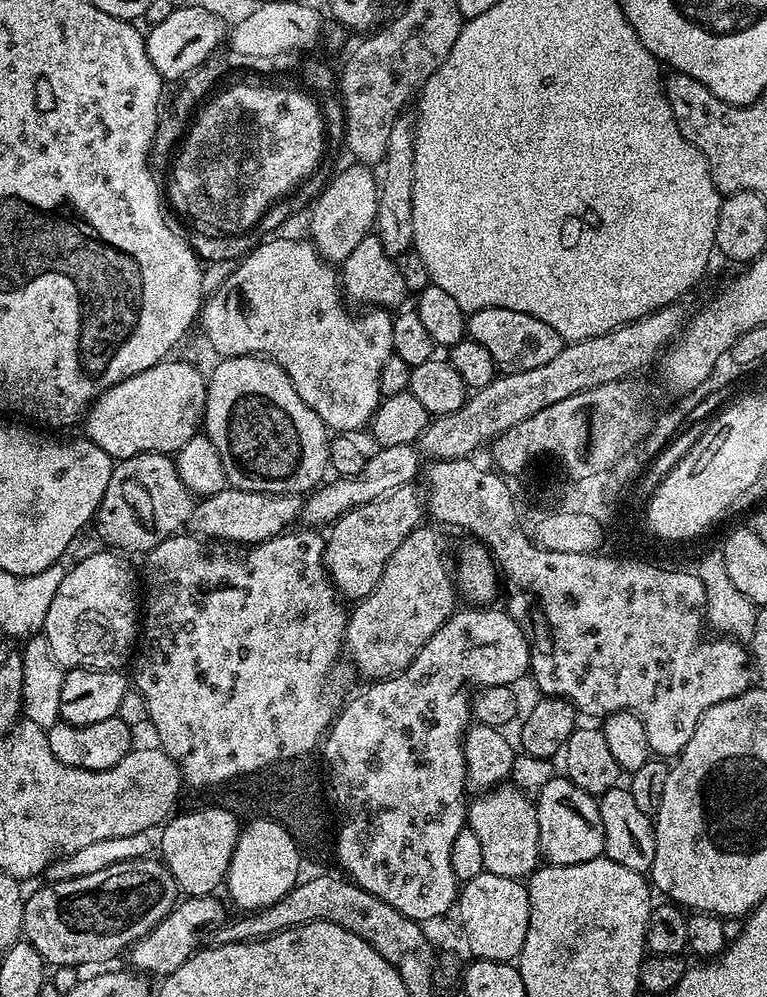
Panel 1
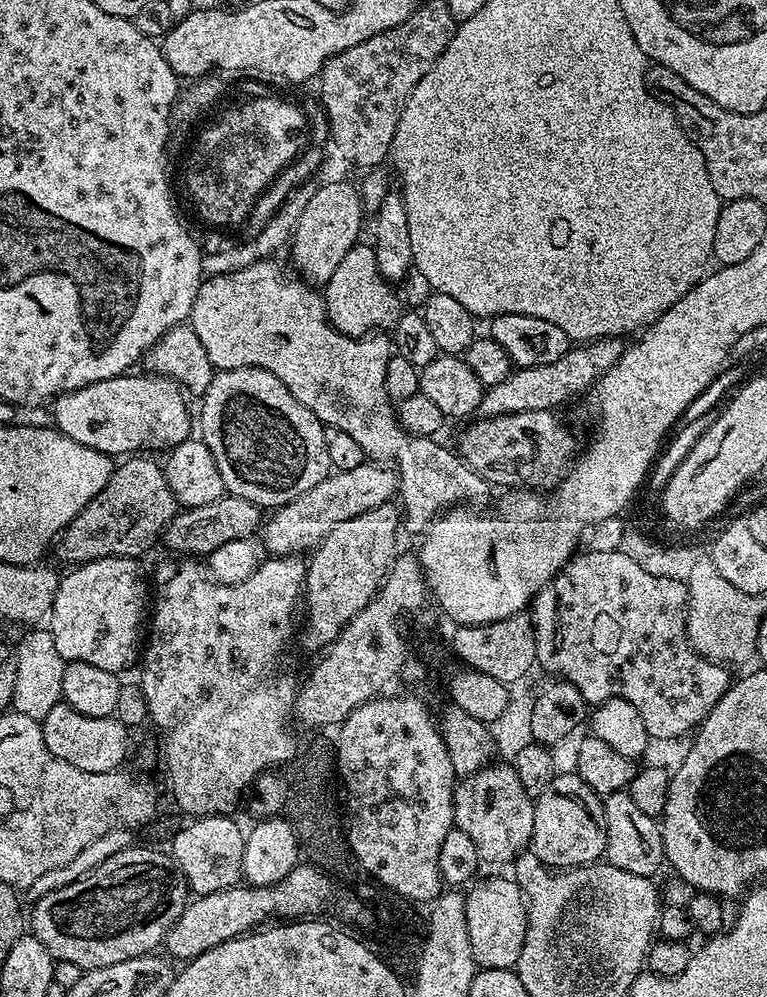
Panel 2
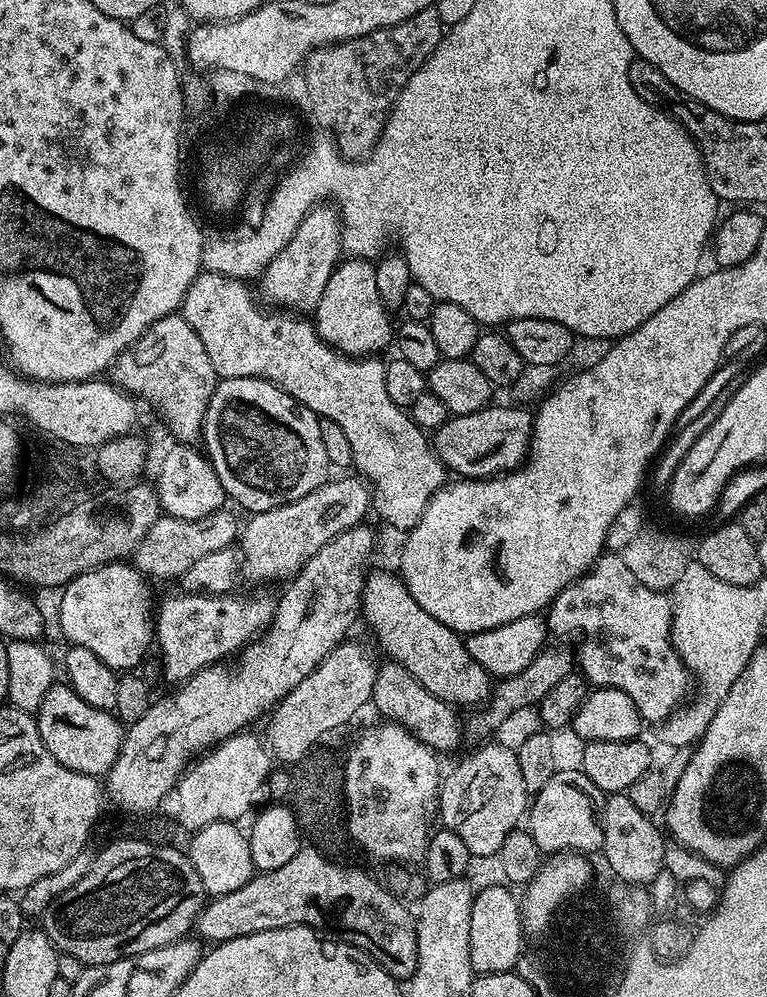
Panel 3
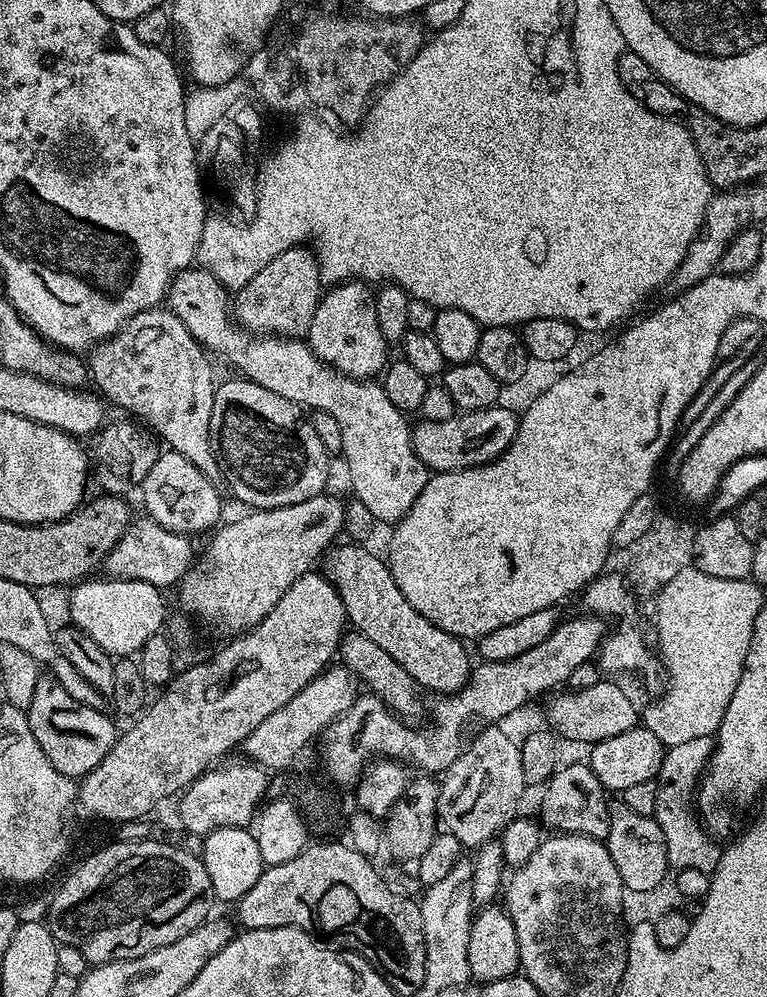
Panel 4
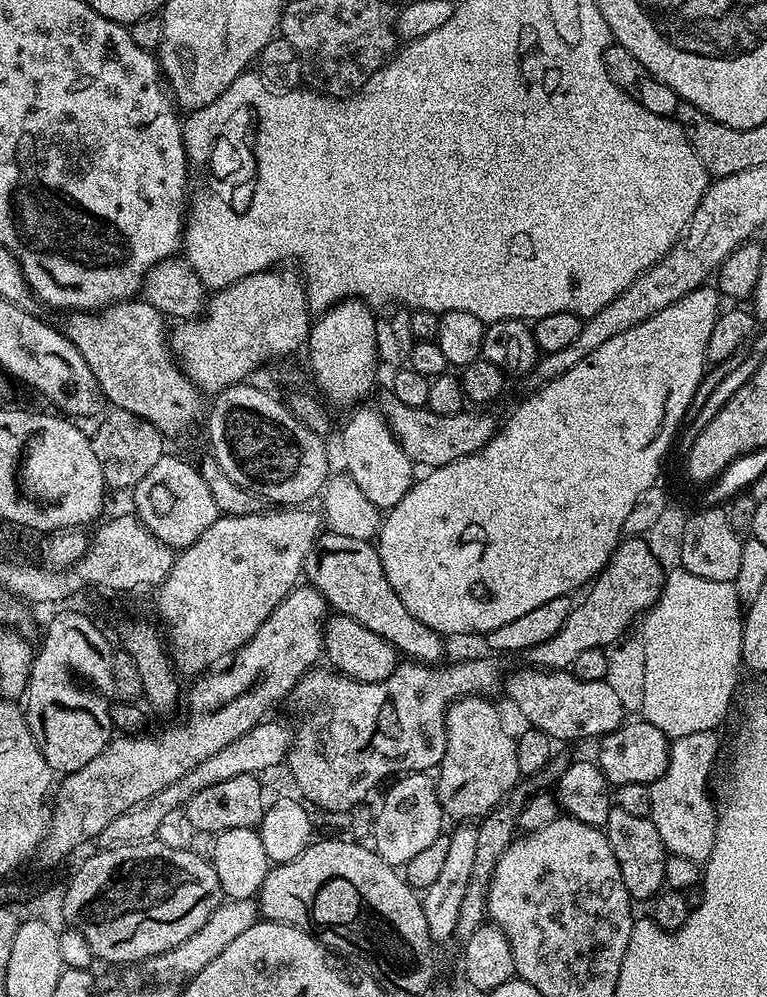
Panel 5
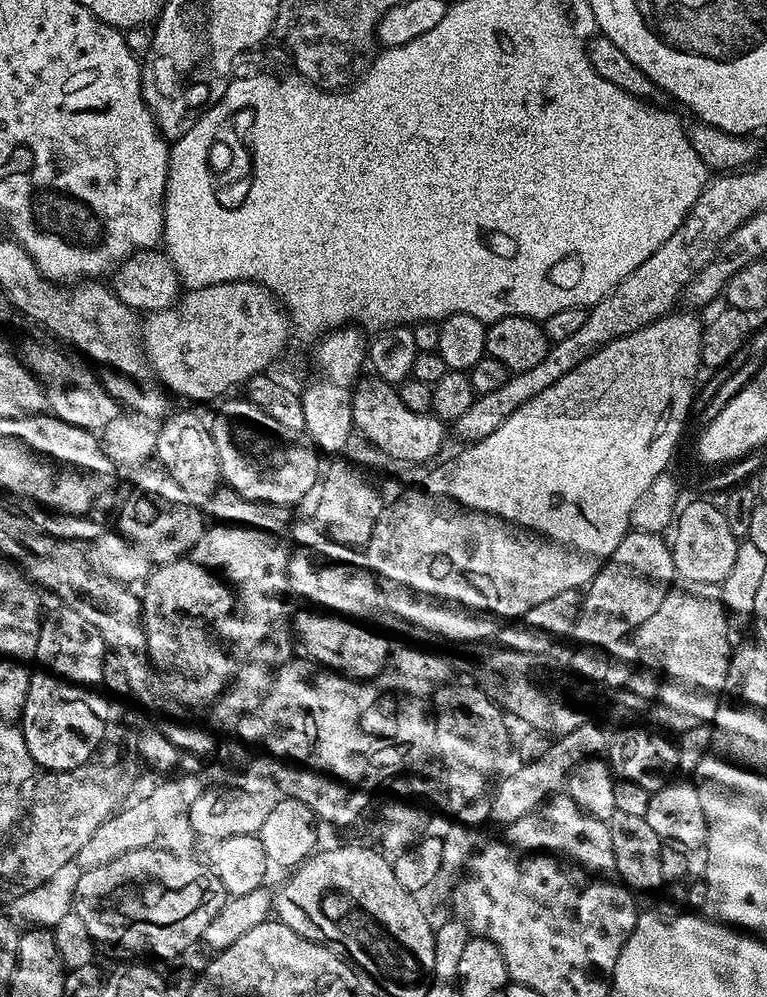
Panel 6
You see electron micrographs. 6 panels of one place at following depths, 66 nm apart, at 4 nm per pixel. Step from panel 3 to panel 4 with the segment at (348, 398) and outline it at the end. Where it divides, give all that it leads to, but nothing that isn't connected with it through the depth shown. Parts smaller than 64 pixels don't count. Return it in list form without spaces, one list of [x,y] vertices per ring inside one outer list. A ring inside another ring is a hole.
[[[193,266],[182,269],[168,287],[166,307],[184,323],[190,334],[194,334],[201,346],[213,357],[221,356],[230,367],[237,368],[240,371],[237,373],[243,379],[253,380],[258,386],[266,386],[266,390],[274,390],[274,394],[282,394],[282,398],[292,400],[305,409],[328,412],[333,418],[338,418],[338,426],[342,429],[342,459],[352,479],[352,492],[356,495],[353,497],[362,506],[366,506],[366,510],[370,510],[373,521],[380,523],[381,520],[387,526],[395,525],[397,520],[408,513],[410,506],[414,506],[418,494],[422,494],[426,486],[430,470],[420,461],[416,447],[412,445],[412,428],[404,421],[407,420],[405,413],[400,412],[398,406],[390,402],[390,398],[386,398],[383,383],[375,379],[355,380],[337,368],[328,367],[314,355],[303,339],[257,334],[239,327],[230,307],[229,289],[218,282],[218,278],[214,278],[214,274],[210,274],[207,268]]]

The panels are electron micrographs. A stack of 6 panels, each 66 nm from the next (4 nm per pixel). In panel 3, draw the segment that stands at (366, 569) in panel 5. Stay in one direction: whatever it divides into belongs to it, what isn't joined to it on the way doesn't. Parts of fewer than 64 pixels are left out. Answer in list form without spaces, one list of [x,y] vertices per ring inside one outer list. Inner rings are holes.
[[[369,571],[364,581],[364,596],[360,599],[362,620],[372,627],[381,646],[388,654],[387,659],[410,670],[434,698],[453,706],[460,704],[480,704],[491,697],[494,680],[490,673],[474,658],[470,658],[465,637],[459,632],[450,630],[430,618],[410,594],[395,571]]]

